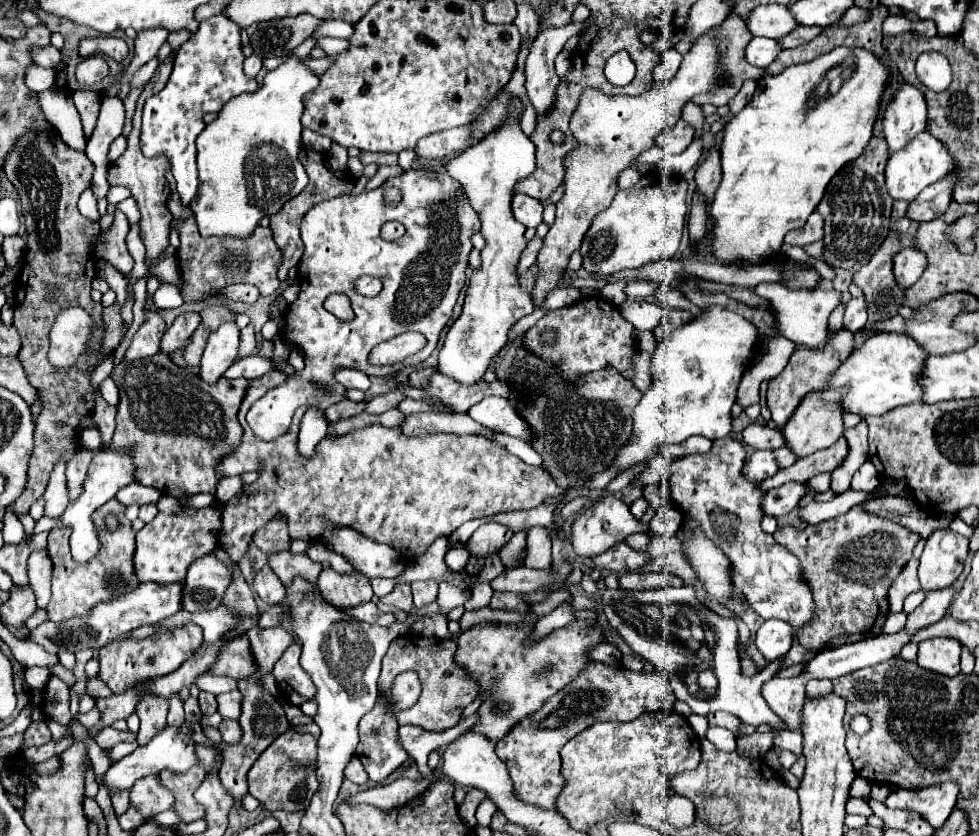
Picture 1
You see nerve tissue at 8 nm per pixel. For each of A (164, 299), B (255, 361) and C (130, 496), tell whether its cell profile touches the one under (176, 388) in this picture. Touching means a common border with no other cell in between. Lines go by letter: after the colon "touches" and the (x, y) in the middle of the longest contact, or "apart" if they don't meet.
A: apart
B: touches (238, 377)
C: touches (149, 486)

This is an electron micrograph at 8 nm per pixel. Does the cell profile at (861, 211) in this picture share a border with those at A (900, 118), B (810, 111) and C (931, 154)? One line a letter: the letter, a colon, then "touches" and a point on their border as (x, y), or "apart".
A: touches (887, 145)
B: touches (840, 169)
C: touches (885, 179)

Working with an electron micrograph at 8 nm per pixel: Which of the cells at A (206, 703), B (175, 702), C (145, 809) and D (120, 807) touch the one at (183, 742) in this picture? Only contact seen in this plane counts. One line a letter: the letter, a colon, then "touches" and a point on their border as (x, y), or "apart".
A: apart
B: touches (174, 726)
C: touches (143, 778)
D: touches (120, 789)

